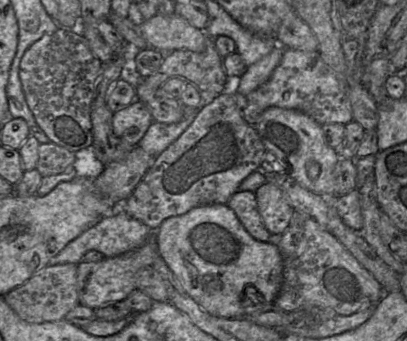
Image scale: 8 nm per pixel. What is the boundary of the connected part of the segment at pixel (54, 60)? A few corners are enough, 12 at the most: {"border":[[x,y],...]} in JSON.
{"border":[[68,28],[24,53],[25,99],[51,142],[92,146],[102,62]]}

